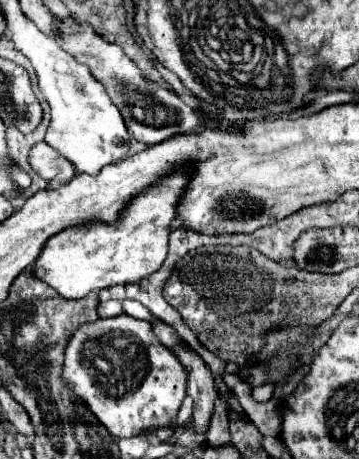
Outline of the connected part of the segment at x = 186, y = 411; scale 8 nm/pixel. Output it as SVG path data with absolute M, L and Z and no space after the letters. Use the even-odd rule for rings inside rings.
M186 396L180 407L176 420L170 424L171 428L177 428L179 426L186 425L191 420L193 404L193 399L190 396Z

